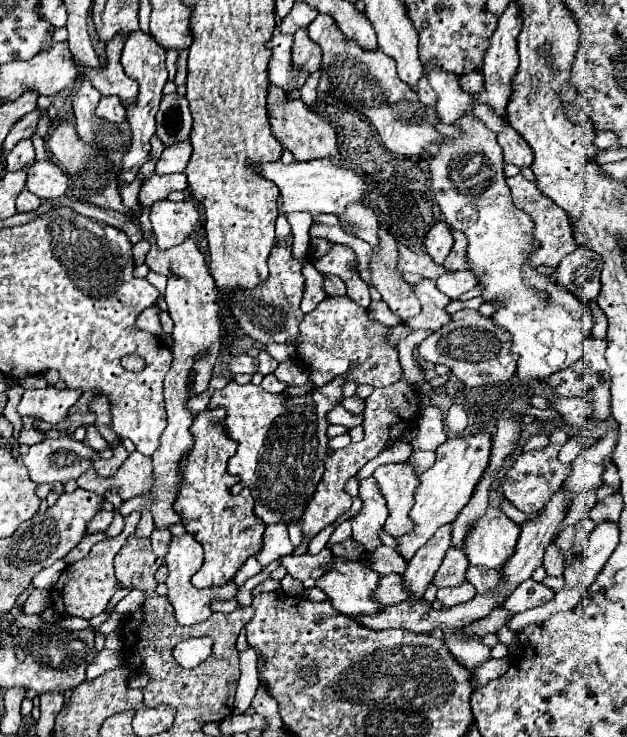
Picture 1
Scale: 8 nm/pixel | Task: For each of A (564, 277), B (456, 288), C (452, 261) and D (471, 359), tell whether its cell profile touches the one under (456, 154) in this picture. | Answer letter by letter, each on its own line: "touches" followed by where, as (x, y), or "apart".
A: touches (570, 291)
B: touches (475, 275)
C: touches (467, 245)
D: touches (511, 343)

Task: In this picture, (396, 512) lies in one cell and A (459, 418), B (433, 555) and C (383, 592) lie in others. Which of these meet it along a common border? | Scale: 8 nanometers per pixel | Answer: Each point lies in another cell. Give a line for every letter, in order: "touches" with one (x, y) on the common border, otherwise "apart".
A: apart
B: apart
C: apart

